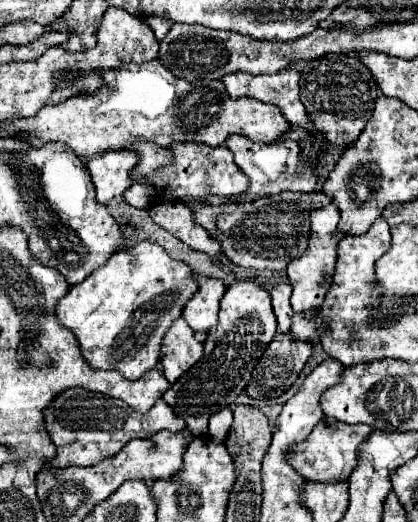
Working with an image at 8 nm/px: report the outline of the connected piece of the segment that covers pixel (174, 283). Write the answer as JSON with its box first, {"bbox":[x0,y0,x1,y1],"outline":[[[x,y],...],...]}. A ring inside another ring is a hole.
{"bbox":[57,240,199,380],"outline":[[[141,240],[131,248],[117,250],[107,260],[107,264],[97,268],[83,282],[71,286],[67,296],[59,300],[57,316],[59,322],[77,336],[81,354],[85,360],[89,360],[89,364],[93,364],[93,368],[119,370],[129,380],[137,380],[147,368],[153,368],[157,364],[161,354],[159,348],[167,328],[171,328],[171,324],[181,318],[185,302],[189,302],[197,290],[199,284],[195,282],[195,274],[185,262],[173,260],[157,242]]]}

